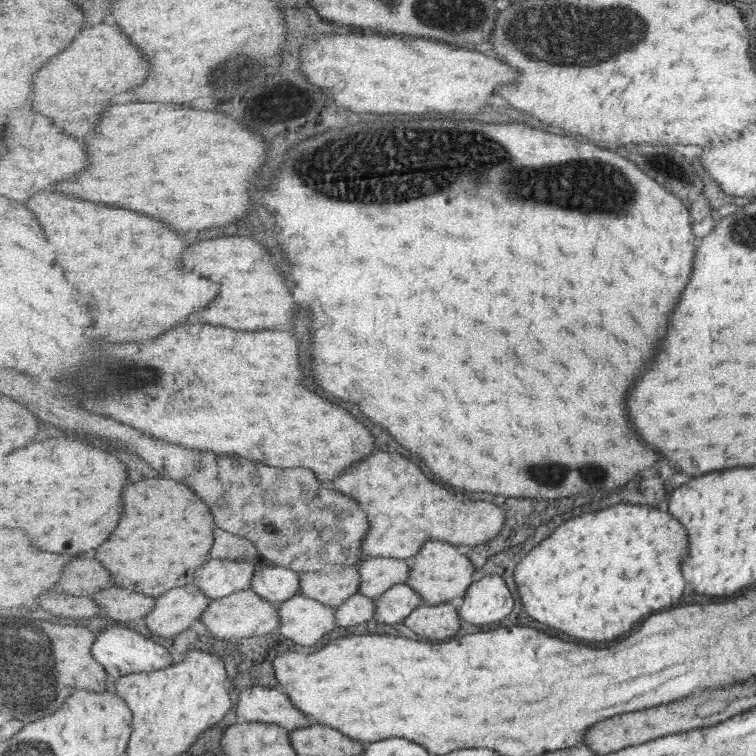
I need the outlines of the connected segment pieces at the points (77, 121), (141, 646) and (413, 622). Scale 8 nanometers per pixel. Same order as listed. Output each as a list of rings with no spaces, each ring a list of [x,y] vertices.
[[[99,24],[91,30],[83,30],[69,50],[61,52],[37,72],[33,80],[33,106],[37,112],[53,118],[67,134],[75,130],[85,130],[85,134],[89,134],[89,130],[97,126],[101,110],[107,110],[117,94],[125,94],[129,88],[141,84],[147,74],[149,62],[127,40],[119,26]]]
[[[110,622],[104,630],[97,633],[96,637],[97,640],[92,648],[93,656],[105,666],[109,675],[116,679],[127,676],[127,674],[163,670],[175,662],[169,649],[167,650],[152,639],[145,638],[135,630],[116,623]]]
[[[423,602],[404,620],[404,624],[428,641],[438,641],[457,634],[461,619],[460,610],[449,602],[438,605]]]

